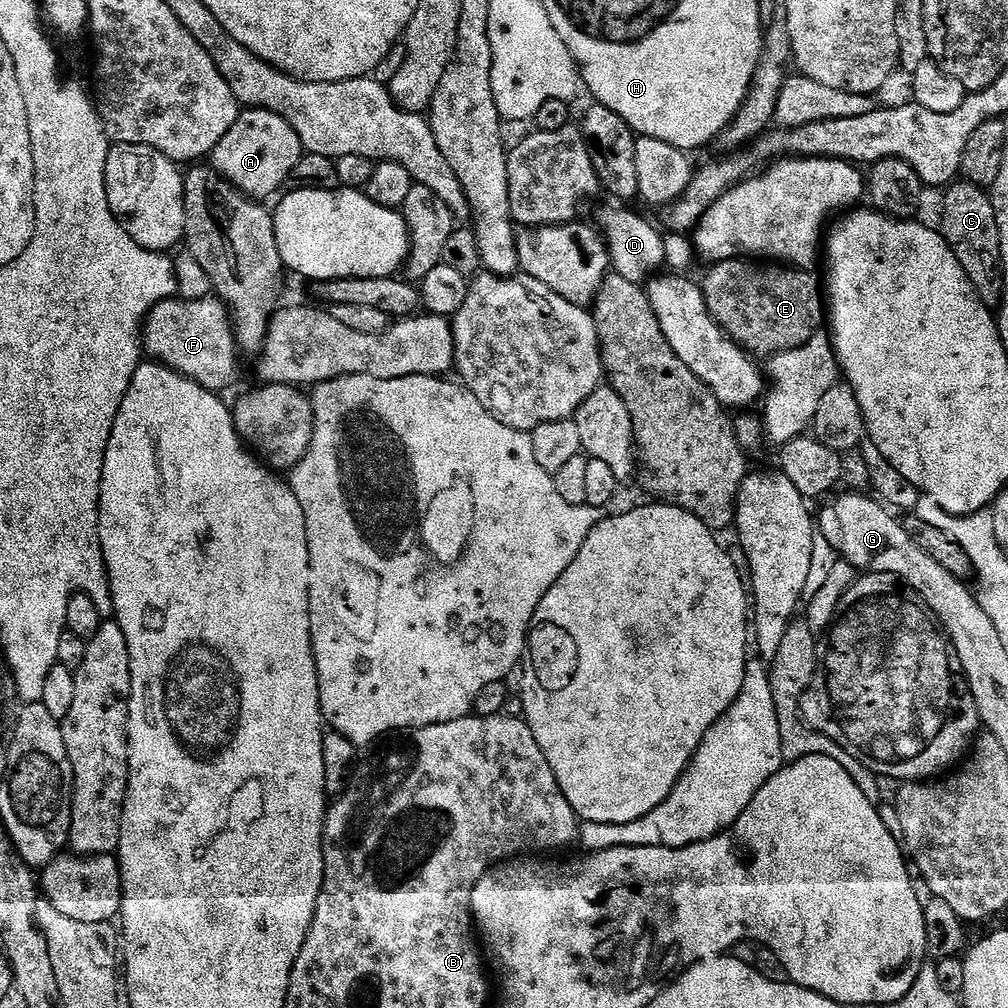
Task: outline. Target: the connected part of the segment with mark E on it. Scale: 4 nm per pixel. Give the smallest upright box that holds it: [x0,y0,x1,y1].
[702,258,826,360]

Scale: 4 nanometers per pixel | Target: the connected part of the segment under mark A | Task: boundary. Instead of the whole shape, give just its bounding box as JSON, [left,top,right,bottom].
[210,108,305,202]

